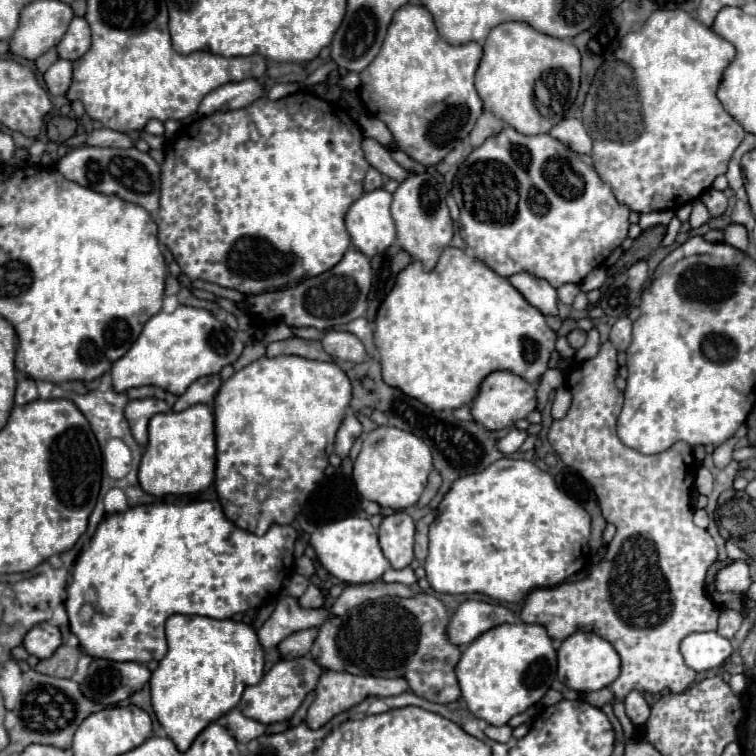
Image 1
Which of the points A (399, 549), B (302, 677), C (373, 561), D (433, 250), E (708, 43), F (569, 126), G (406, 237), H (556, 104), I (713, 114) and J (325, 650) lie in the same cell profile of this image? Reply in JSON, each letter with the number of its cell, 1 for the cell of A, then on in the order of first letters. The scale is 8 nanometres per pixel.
{"A":1,"B":2,"C":3,"D":4,"E":5,"F":6,"G":4,"H":7,"I":5,"J":8}

